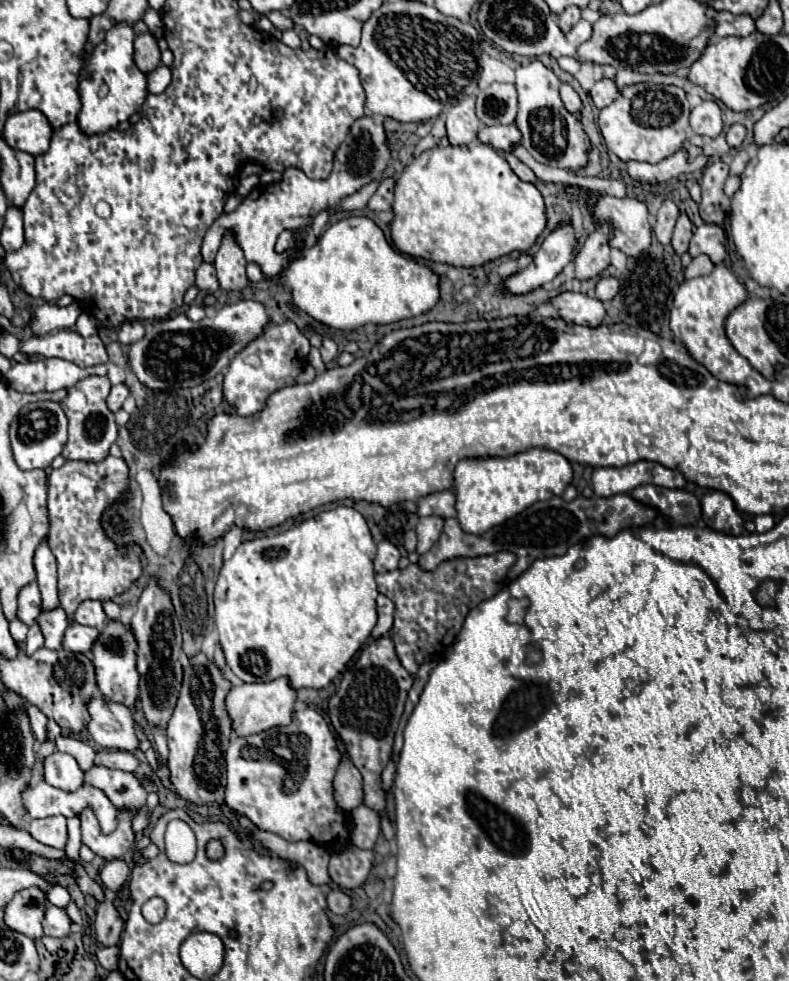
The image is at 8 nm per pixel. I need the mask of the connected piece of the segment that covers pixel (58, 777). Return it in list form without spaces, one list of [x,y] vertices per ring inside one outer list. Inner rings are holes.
[[[54,751],[44,759],[44,773],[46,773],[46,783],[68,793],[78,791],[84,781],[84,771],[78,767],[76,759],[60,751]]]

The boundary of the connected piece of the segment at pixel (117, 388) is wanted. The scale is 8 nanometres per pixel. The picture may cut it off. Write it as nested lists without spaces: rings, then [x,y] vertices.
[[[114,385],[112,391],[110,391],[110,395],[108,395],[108,407],[116,413],[118,409],[122,409],[122,403],[124,403],[124,399],[128,395],[130,395],[130,391],[128,391],[126,385]]]

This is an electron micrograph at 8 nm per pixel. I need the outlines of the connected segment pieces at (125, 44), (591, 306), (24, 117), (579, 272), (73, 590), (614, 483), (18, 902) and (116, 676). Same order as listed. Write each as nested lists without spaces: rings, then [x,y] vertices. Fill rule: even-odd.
[[[116,23],[106,31],[104,41],[96,47],[94,55],[86,61],[80,71],[80,103],[82,109],[78,113],[78,125],[86,135],[100,135],[114,129],[118,123],[130,119],[132,113],[140,111],[142,99],[148,93],[146,75],[134,63],[134,29],[128,23]],[[102,85],[108,87],[106,95],[102,95]]]
[[[560,293],[552,299],[560,317],[586,327],[598,327],[604,323],[606,309],[604,303],[582,293]]]
[[[30,109],[8,117],[4,127],[4,141],[12,149],[18,149],[36,157],[48,151],[52,133],[54,129],[48,123],[48,119],[40,111]]]
[[[606,225],[598,227],[582,245],[582,249],[576,253],[574,257],[574,265],[576,265],[576,279],[586,281],[592,277],[598,277],[608,265],[608,239],[610,239],[610,229]]]
[[[108,457],[104,463],[70,463],[66,461],[60,469],[54,469],[48,477],[48,513],[50,513],[50,549],[54,551],[58,559],[58,593],[60,593],[60,607],[66,611],[68,621],[74,621],[74,613],[78,605],[86,599],[98,599],[108,601],[122,591],[126,591],[142,573],[144,567],[144,555],[142,549],[132,547],[116,547],[110,539],[106,539],[102,527],[100,527],[100,515],[102,511],[114,503],[126,489],[126,467],[124,461]]]
[[[636,461],[624,467],[604,467],[596,469],[592,475],[592,489],[598,497],[612,497],[618,493],[630,493],[640,485],[658,485],[676,489],[676,471],[654,463]]]
[[[40,887],[18,891],[4,907],[4,921],[10,929],[36,939],[42,935],[42,919],[46,913],[46,893]]]
[[[108,621],[108,625],[100,631],[98,643],[92,647],[94,667],[98,675],[98,687],[106,701],[122,703],[126,707],[134,707],[138,695],[138,671],[136,671],[136,643],[130,635],[130,629],[118,621]]]

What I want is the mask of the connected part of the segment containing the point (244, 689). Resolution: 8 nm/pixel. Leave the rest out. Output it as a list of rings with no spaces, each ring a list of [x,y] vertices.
[[[274,679],[270,683],[242,683],[232,687],[226,697],[226,713],[232,721],[232,729],[240,737],[256,735],[266,729],[290,723],[290,715],[294,711],[296,691],[288,685],[288,679]]]

